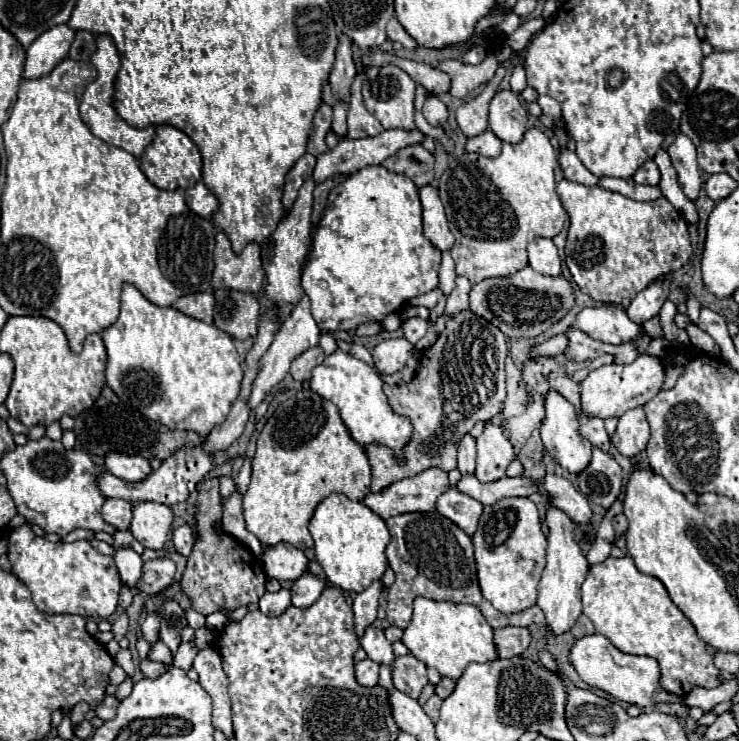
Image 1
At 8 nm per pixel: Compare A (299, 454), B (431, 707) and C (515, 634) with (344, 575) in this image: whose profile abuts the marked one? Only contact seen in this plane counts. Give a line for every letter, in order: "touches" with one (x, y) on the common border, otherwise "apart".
A: touches (319, 503)
B: apart
C: apart

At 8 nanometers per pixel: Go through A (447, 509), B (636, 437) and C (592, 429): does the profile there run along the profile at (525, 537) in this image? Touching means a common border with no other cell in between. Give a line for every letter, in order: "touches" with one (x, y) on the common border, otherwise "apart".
A: touches (477, 522)
B: apart
C: apart

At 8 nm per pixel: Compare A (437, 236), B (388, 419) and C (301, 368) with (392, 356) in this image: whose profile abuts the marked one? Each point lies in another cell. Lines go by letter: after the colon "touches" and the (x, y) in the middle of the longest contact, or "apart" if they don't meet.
A: apart
B: touches (377, 372)
C: apart

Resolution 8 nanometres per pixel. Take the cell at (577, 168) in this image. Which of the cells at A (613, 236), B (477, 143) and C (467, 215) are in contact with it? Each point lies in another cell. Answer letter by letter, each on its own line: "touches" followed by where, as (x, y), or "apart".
A: touches (578, 182)
B: apart
C: touches (557, 161)

